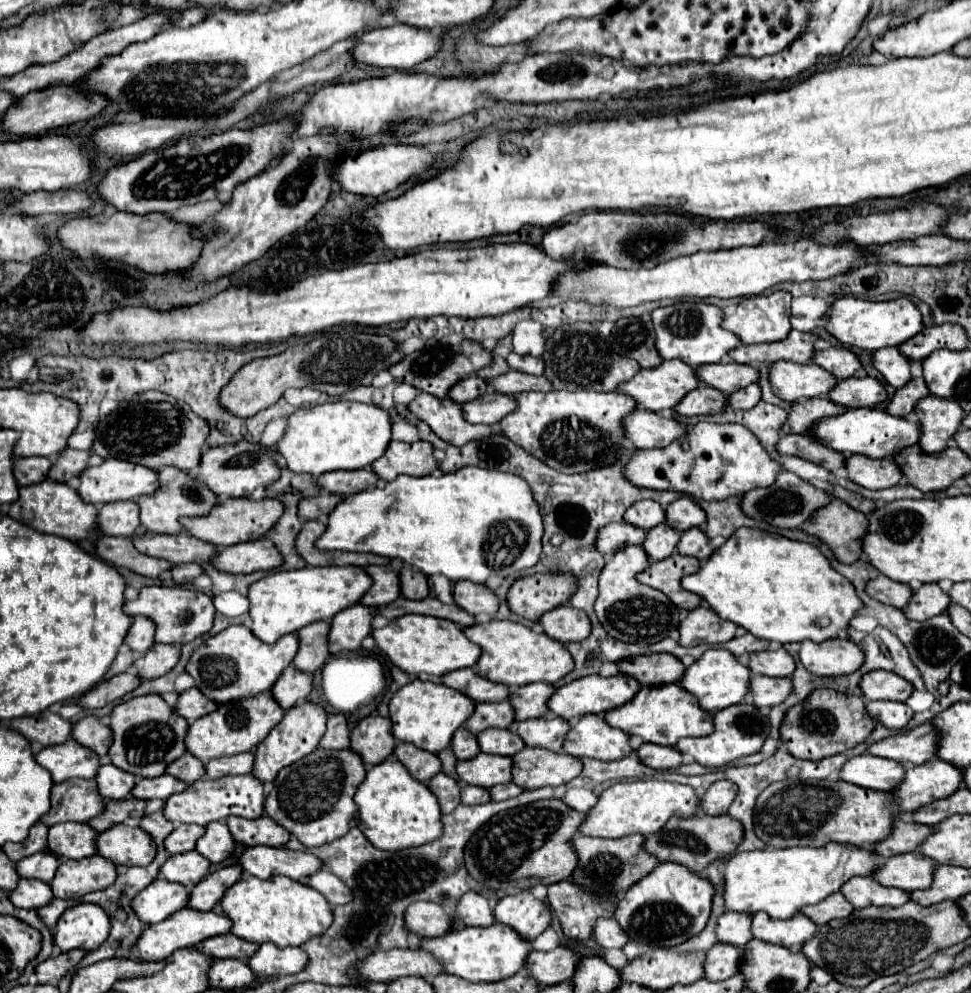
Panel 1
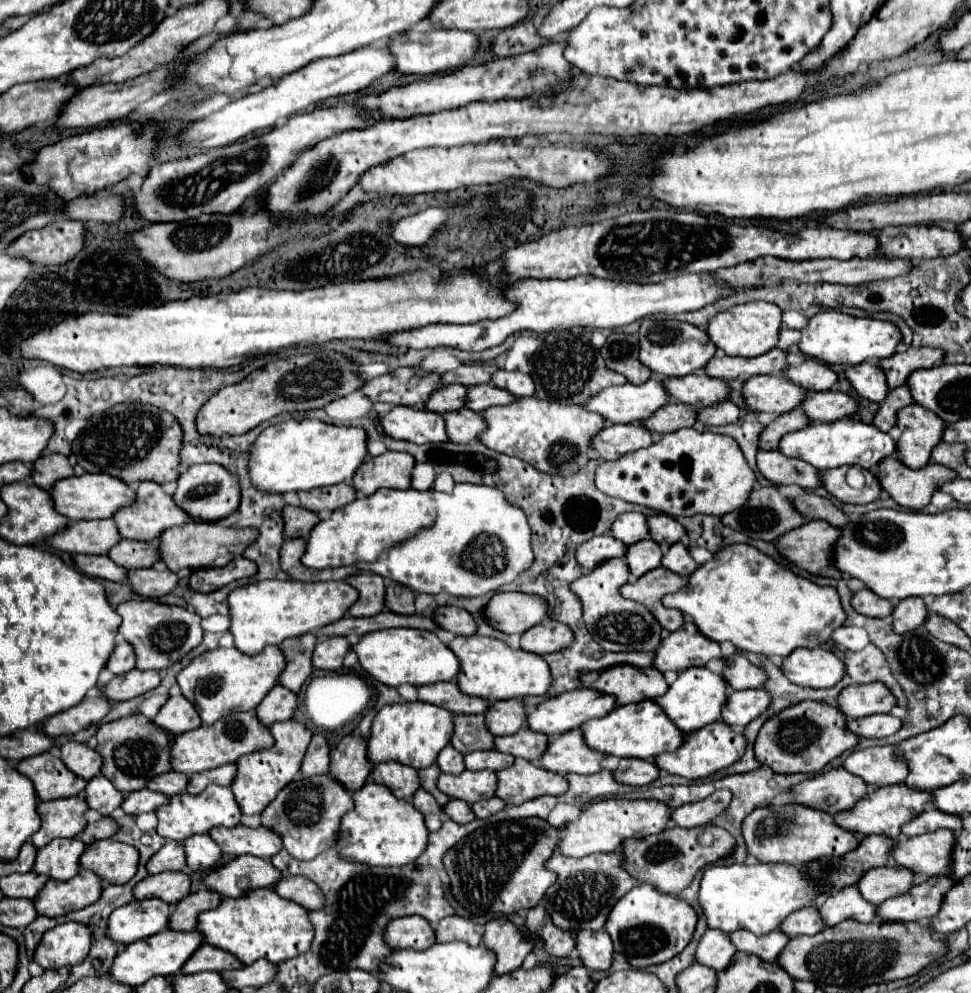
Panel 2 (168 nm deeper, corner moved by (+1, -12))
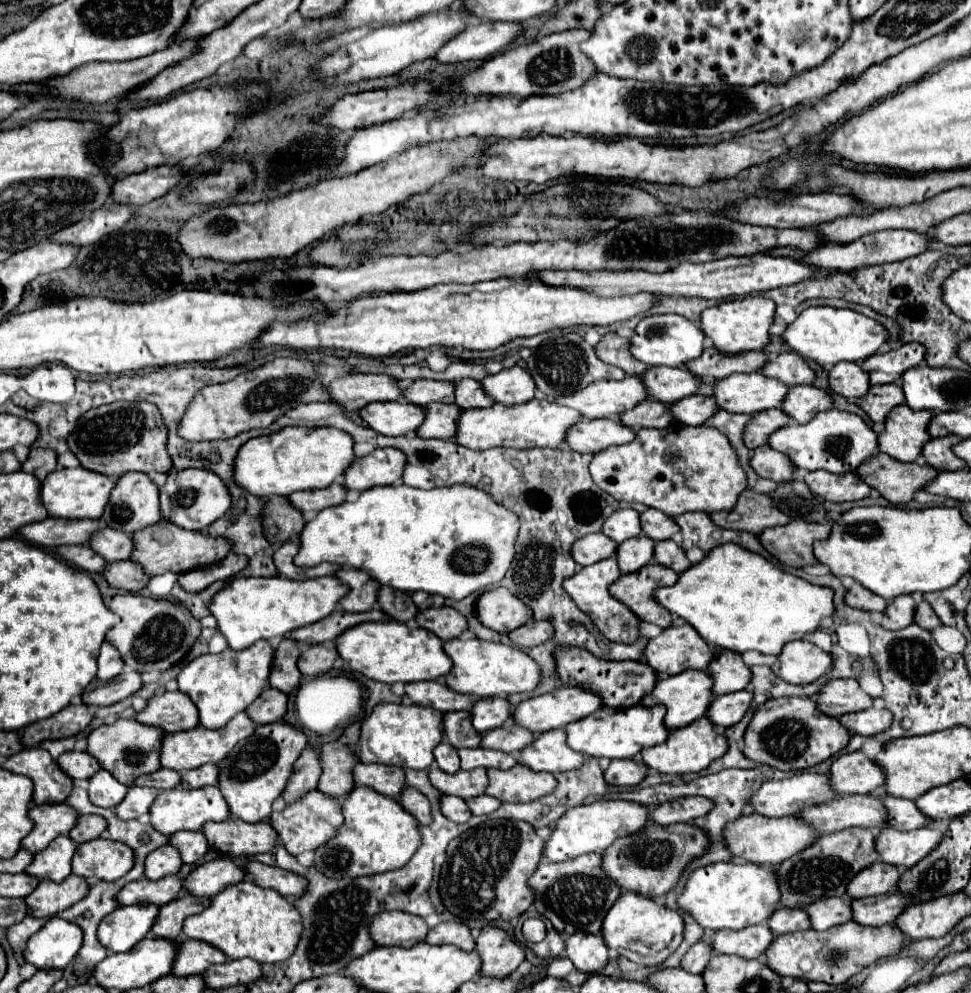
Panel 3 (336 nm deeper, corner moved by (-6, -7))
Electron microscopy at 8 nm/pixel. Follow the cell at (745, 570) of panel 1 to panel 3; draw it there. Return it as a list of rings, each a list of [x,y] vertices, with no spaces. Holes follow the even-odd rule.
[[[718,545],[700,563],[688,567],[674,585],[656,589],[654,601],[690,623],[706,643],[730,649],[734,653],[752,649],[764,655],[778,655],[788,641],[802,639],[806,633],[816,631],[820,619],[834,613],[832,591],[828,587],[818,587],[796,575],[790,575],[774,563],[766,561],[762,555],[748,553],[738,545]]]

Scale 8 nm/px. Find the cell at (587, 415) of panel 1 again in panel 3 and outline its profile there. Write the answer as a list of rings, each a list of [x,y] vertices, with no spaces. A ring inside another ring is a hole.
[[[532,399],[522,405],[504,407],[492,405],[488,409],[466,409],[456,421],[456,443],[466,449],[490,449],[490,447],[560,447],[564,443],[564,429],[576,423],[576,411],[556,405],[546,399]]]

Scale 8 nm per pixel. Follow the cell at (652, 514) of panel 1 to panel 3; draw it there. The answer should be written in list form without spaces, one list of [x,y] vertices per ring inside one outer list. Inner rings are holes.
[[[620,509],[616,513],[612,513],[602,527],[602,533],[610,539],[614,539],[616,543],[630,539],[630,537],[638,537],[642,533],[640,529],[640,515],[634,509]]]

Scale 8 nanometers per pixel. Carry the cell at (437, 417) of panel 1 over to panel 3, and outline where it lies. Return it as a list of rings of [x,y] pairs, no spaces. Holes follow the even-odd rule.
[[[374,401],[360,409],[358,415],[382,435],[408,435],[424,421],[424,409],[406,401]]]

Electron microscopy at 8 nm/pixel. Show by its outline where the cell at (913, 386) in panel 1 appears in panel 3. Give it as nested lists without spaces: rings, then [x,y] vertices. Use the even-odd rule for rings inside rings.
[[[898,383],[870,387],[864,397],[856,399],[856,405],[860,405],[866,411],[872,423],[882,423],[888,411],[900,403],[904,403],[904,393],[898,387]]]

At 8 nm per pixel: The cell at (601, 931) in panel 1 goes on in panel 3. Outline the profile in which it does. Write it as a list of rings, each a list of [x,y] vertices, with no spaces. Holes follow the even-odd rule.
[[[574,933],[566,939],[566,957],[582,973],[600,973],[608,963],[608,947],[600,935]]]

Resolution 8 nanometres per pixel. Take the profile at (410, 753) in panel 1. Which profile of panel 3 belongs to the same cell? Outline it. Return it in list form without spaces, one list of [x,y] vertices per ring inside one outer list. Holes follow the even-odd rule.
[[[356,763],[352,769],[354,785],[370,787],[376,793],[396,799],[396,793],[404,789],[404,769],[392,769],[392,765],[364,765]]]

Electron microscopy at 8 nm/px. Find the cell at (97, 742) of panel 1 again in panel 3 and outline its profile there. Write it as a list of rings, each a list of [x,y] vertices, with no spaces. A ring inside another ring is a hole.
[[[68,751],[64,755],[58,757],[56,761],[60,765],[60,769],[70,777],[70,779],[90,779],[98,769],[98,761],[94,757],[90,757],[86,751],[78,753],[78,751]]]

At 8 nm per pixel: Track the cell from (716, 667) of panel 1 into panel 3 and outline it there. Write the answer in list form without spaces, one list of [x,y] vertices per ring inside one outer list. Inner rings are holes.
[[[690,669],[690,671],[684,671],[680,675],[658,679],[652,693],[642,697],[640,705],[644,705],[644,707],[652,707],[658,703],[664,705],[666,707],[664,725],[668,725],[668,729],[672,731],[672,729],[678,729],[680,725],[688,725],[688,721],[696,721],[696,717],[704,717],[710,699],[712,699],[712,679],[704,671]]]

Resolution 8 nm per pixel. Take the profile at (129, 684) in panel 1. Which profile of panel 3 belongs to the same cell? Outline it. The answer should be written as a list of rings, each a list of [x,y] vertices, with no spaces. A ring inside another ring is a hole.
[[[72,703],[64,707],[60,713],[48,717],[48,721],[38,721],[36,725],[28,725],[20,741],[24,747],[38,747],[46,739],[64,739],[78,735],[86,729],[92,715],[84,703]]]

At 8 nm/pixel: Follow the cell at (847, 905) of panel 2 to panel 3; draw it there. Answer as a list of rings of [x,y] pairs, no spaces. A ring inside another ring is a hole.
[[[828,897],[814,901],[806,907],[806,913],[810,917],[810,929],[814,931],[826,931],[834,925],[842,925],[852,919],[848,913],[848,897]]]

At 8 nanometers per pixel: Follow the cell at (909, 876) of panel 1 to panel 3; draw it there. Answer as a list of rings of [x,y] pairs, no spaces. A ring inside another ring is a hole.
[[[874,861],[868,869],[856,873],[856,877],[848,883],[846,895],[850,895],[852,899],[862,899],[872,895],[892,893],[896,889],[898,879],[900,871],[894,865],[888,865],[884,861]]]

